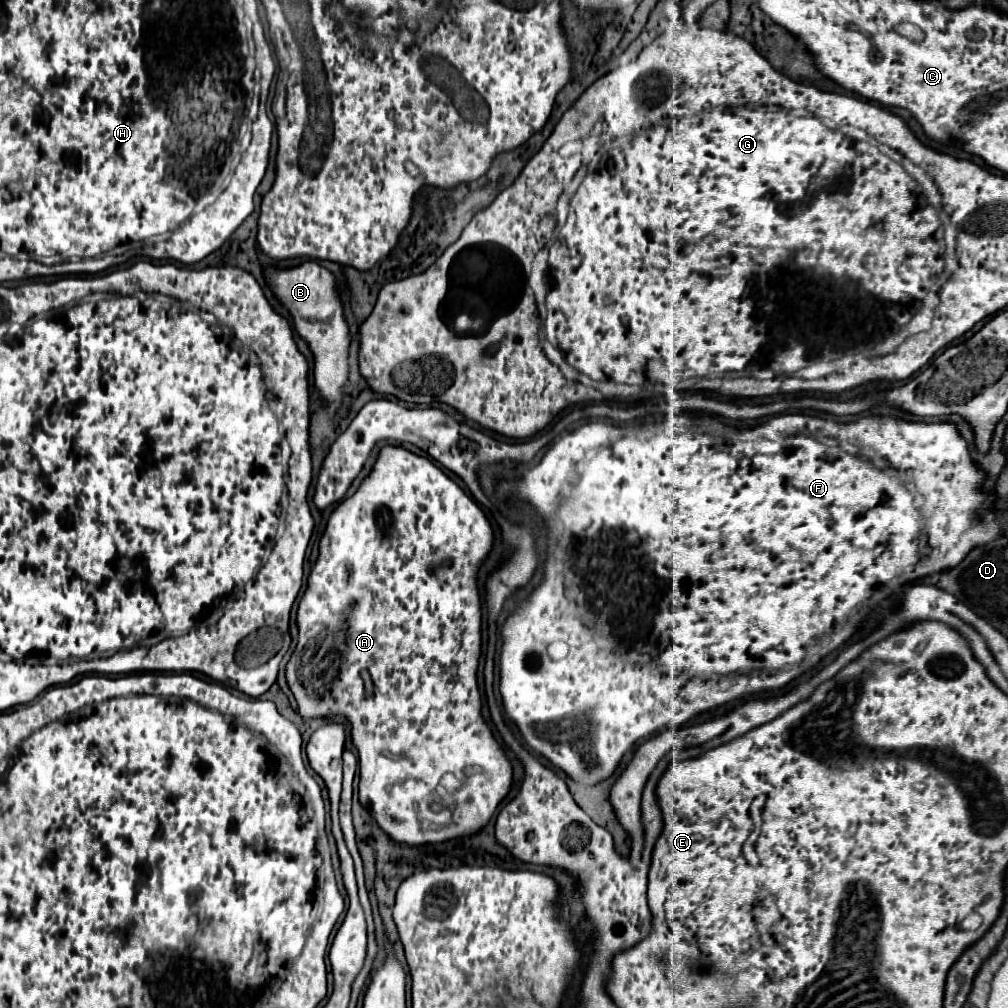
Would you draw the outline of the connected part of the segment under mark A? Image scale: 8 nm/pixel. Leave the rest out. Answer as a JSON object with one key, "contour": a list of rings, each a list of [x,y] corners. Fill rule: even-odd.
{"contour":[[[385,445],[377,455],[377,461],[373,463],[371,473],[363,479],[359,489],[351,497],[343,499],[337,505],[337,509],[331,513],[327,527],[325,527],[325,533],[319,541],[319,557],[317,557],[317,561],[311,569],[311,575],[307,579],[307,589],[299,601],[299,609],[297,609],[299,639],[297,639],[295,651],[291,653],[291,659],[285,667],[285,677],[287,677],[289,689],[297,701],[297,713],[303,719],[315,719],[315,717],[331,719],[331,717],[341,715],[349,721],[351,741],[359,753],[359,771],[361,771],[359,801],[371,813],[375,823],[395,843],[405,843],[405,845],[417,847],[417,845],[431,845],[431,843],[441,843],[441,841],[449,841],[455,837],[479,833],[489,823],[497,805],[505,799],[505,795],[511,789],[513,767],[511,767],[507,753],[497,743],[495,735],[491,733],[491,729],[487,727],[487,723],[481,715],[483,705],[481,705],[481,693],[479,693],[479,685],[477,685],[477,667],[479,667],[479,657],[481,657],[481,591],[479,591],[477,575],[479,575],[479,569],[485,563],[487,555],[491,553],[491,549],[493,549],[493,529],[491,529],[485,513],[453,479],[449,479],[427,457],[415,455],[403,447]],[[445,773],[451,773],[461,781],[461,787],[457,791],[449,793],[439,783],[439,779]],[[421,821],[427,821],[429,825],[435,825],[439,829],[435,829],[435,831],[423,829]]]}

